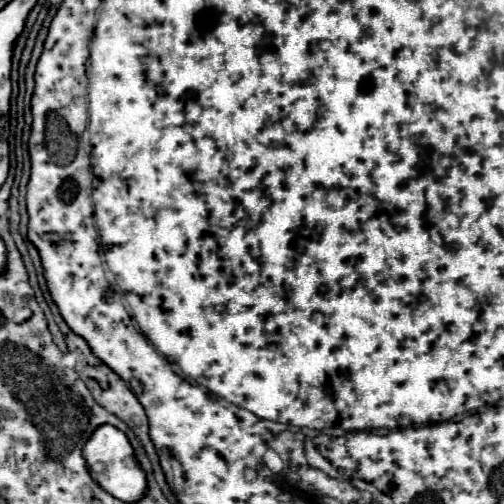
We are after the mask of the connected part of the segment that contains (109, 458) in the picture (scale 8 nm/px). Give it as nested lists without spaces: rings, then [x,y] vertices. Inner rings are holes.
[[[110,424],[96,428],[90,440],[86,442],[82,454],[84,454],[86,466],[90,468],[90,476],[94,478],[94,482],[98,482],[114,498],[122,502],[138,502],[138,498],[142,498],[142,494],[146,492],[146,474],[142,472],[140,464],[134,458],[134,450],[130,446],[128,436],[120,432],[118,428]]]

